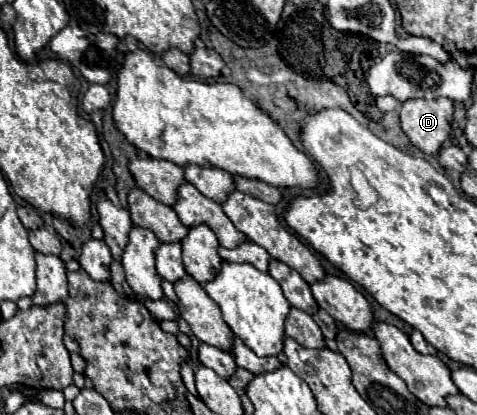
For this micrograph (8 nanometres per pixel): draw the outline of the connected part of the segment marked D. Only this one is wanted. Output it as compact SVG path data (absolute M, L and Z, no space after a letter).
M406 100L400 108L400 124L410 142L424 154L438 154L442 142L450 136L452 100Z

